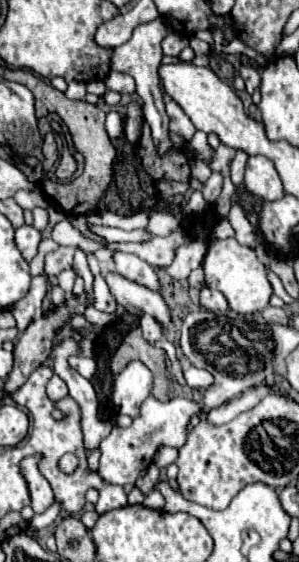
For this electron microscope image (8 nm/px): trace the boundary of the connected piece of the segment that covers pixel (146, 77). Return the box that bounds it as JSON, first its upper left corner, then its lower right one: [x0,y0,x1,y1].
[110,18,176,152]

